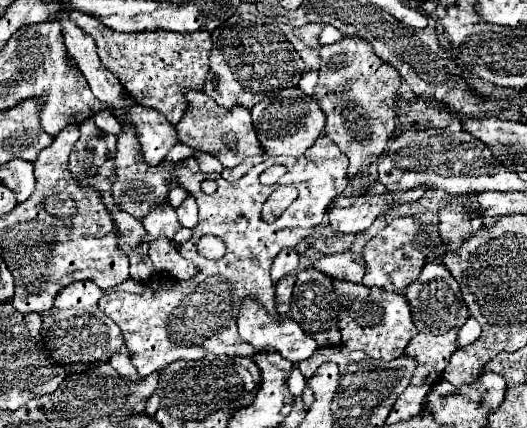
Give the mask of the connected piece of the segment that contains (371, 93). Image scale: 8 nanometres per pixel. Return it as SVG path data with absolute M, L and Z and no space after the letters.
M342 37L332 45L320 47L320 79L314 95L326 113L326 135L350 159L348 179L366 175L368 167L382 157L386 143L394 137L400 85L400 73L382 61L362 37Z

